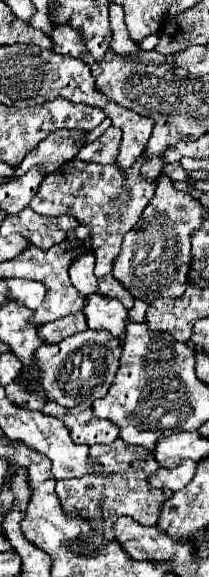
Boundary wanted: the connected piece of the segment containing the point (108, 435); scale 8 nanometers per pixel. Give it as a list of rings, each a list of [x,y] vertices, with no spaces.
[[[49,402],[41,412],[59,418],[69,428],[71,438],[77,444],[111,444],[119,436],[119,428],[109,420],[97,418],[89,404],[73,406],[67,410],[55,402]]]

